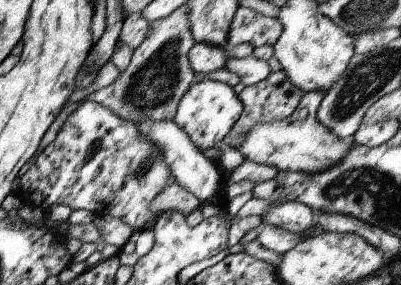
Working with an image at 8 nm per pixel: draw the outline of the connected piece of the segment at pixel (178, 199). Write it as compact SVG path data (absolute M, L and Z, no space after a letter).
M174 182L157 196L157 199L152 203L151 209L158 214L172 211L181 212L187 217L200 205L201 202L192 193Z

